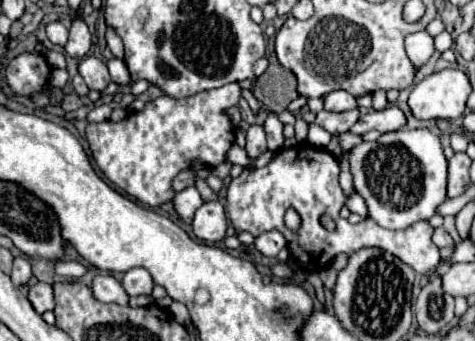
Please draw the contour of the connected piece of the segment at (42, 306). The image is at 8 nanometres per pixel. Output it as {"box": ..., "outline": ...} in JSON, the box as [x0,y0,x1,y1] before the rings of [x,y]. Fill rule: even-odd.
{"box":[29,282,55,314],"outline":[[[39,282],[33,288],[29,288],[29,302],[31,302],[31,306],[35,308],[37,314],[53,310],[55,302],[53,302],[53,288],[51,288],[51,284]]]}

